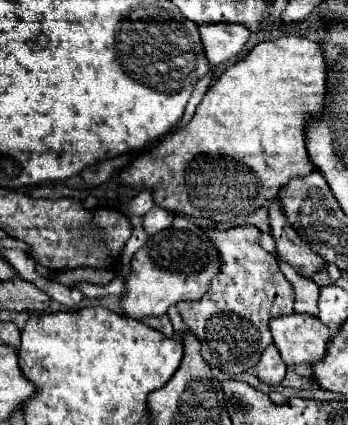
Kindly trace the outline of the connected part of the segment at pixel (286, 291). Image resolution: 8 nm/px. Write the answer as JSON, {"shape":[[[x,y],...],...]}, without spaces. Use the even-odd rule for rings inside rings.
{"shape":[[[241,224],[225,232],[205,230],[205,234],[217,246],[221,270],[201,300],[181,302],[177,308],[187,328],[201,340],[201,354],[211,368],[219,368],[227,376],[251,372],[261,352],[273,344],[269,320],[281,312],[293,314],[293,286],[279,270],[275,256],[259,246],[261,232],[257,226]]]}

